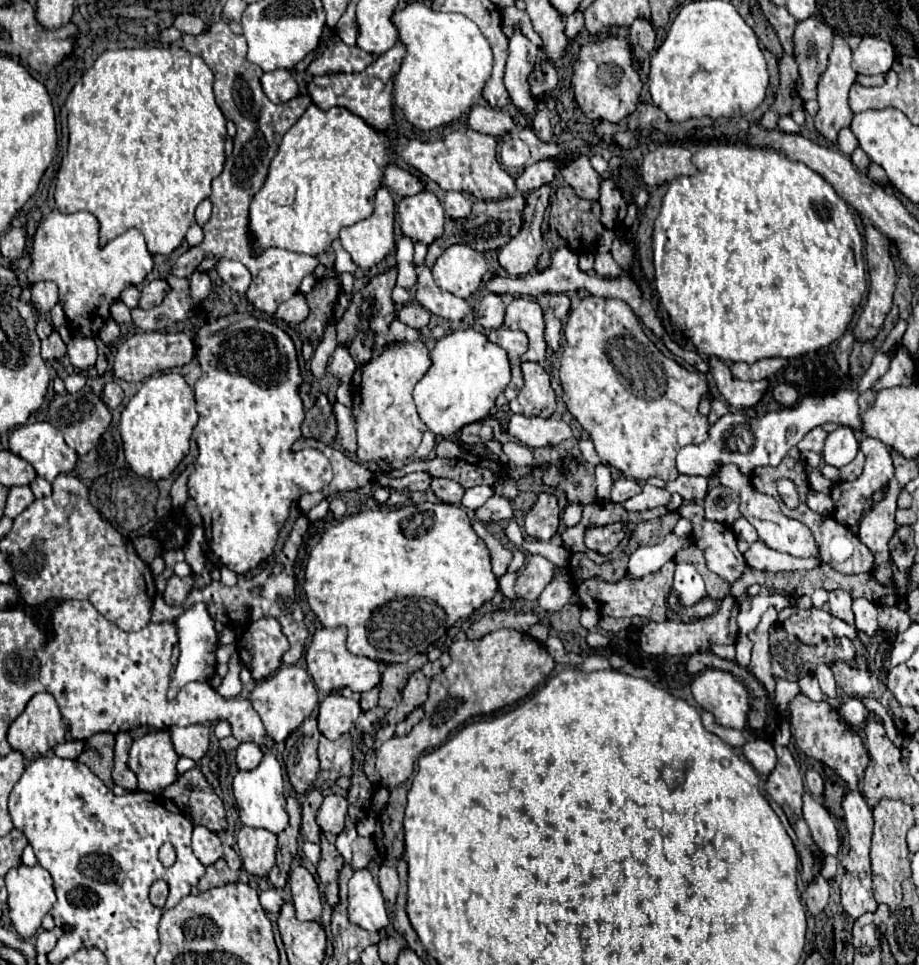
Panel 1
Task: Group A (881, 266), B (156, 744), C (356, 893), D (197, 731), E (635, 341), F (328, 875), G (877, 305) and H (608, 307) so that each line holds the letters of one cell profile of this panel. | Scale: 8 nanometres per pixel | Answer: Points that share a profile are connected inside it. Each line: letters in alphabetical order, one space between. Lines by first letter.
A G
B
C
D
E H
F

